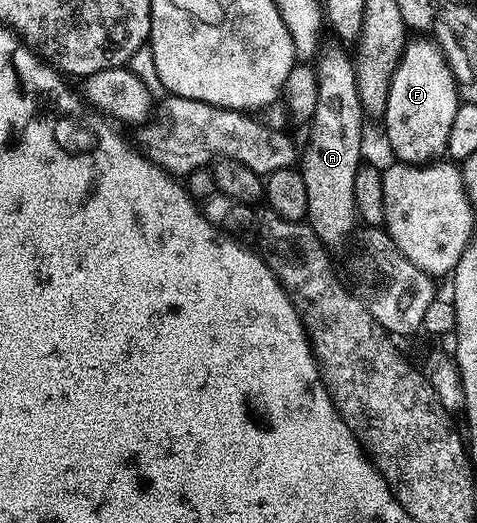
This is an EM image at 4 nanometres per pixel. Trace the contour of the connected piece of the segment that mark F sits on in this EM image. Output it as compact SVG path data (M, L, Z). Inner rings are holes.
M418 40L422 42L407 41L406 51L402 54L402 60L398 70L393 76L388 104L384 115L384 133L391 142L395 159L407 164L430 164L441 159L446 154L448 144L448 132L452 129L452 120L456 116L456 108L460 104L458 85L454 83L454 77L446 58L437 42L433 40Z

